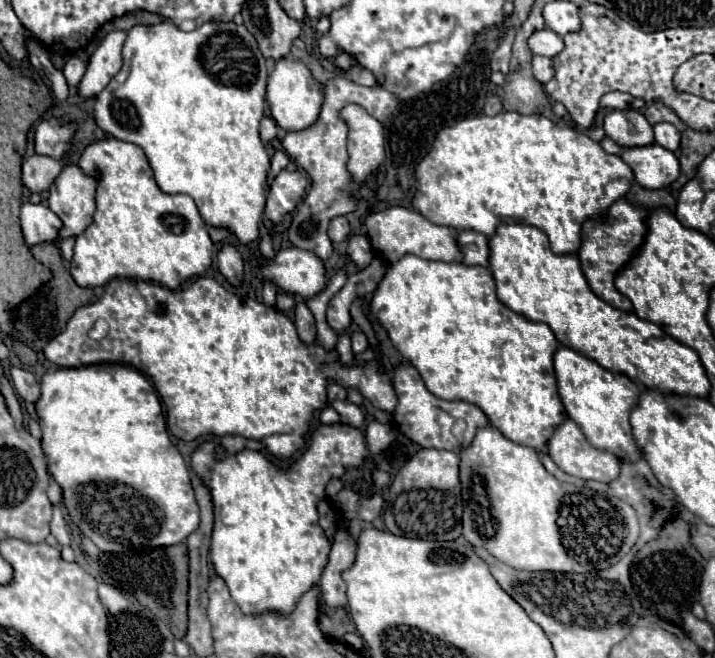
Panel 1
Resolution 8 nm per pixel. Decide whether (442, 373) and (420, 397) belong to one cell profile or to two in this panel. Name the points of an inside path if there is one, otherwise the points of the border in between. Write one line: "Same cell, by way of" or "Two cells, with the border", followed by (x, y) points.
Two cells, with the border (407, 363), (412, 364), (419, 371), (427, 389), (433, 395), (447, 401), (466, 401), (467, 403), (477, 405), (487, 415), (490, 424)

